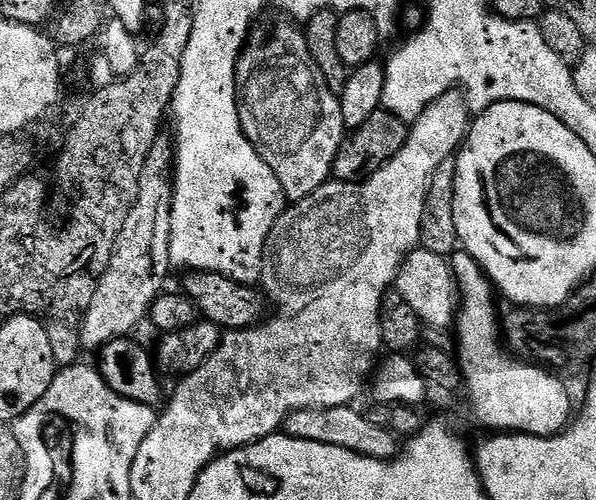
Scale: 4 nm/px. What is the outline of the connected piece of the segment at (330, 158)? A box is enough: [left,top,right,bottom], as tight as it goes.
[237,23,347,202]

